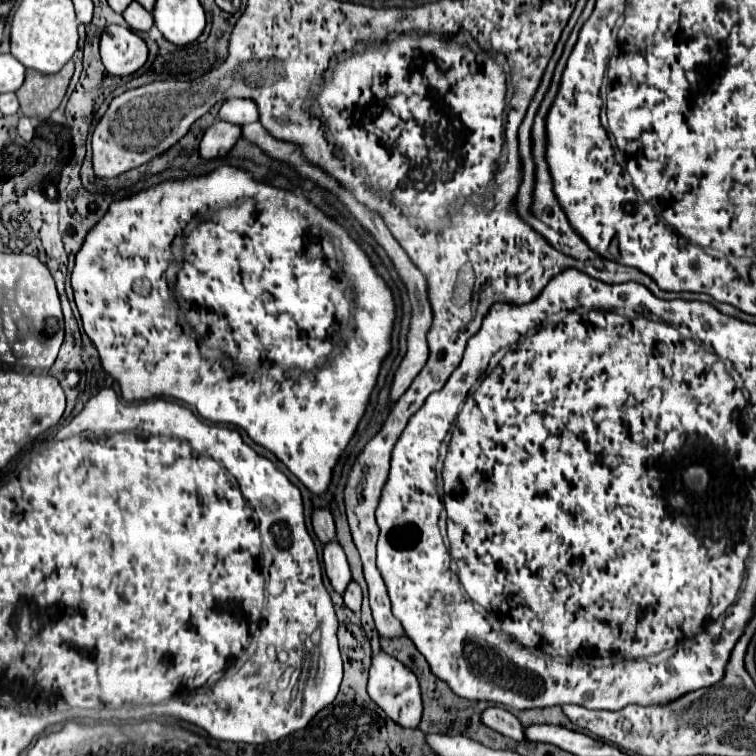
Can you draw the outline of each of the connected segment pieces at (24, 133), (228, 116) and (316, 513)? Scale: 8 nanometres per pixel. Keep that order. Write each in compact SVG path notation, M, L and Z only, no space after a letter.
M21 116L19 118L19 126L17 126L17 132L19 132L19 136L21 138L25 138L25 140L31 140L33 138L33 124L31 124L31 120L27 118L27 116Z
M231 98L221 106L219 116L221 120L233 122L233 124L249 124L259 120L259 110L255 108L253 100L243 100L243 98Z
M313 510L313 532L321 544L335 540L337 530L335 530L335 522L329 510Z

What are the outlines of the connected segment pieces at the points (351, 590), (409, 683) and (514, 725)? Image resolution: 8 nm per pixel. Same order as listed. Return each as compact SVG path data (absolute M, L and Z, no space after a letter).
M351 582L351 584L347 586L343 598L345 598L345 604L347 604L349 610L353 610L355 614L361 612L361 588L359 588L355 582Z
M381 652L373 656L373 664L369 670L369 696L371 700L399 726L405 728L417 728L421 722L421 712L423 712L423 704L421 704L421 692L419 692L419 682L417 676L413 672L409 672L409 668L405 668L399 660L391 658L389 654Z
M495 706L495 708L487 708L481 714L483 724L487 724L489 728L501 732L503 736L509 736L513 740L525 740L525 728L523 724L505 708Z

